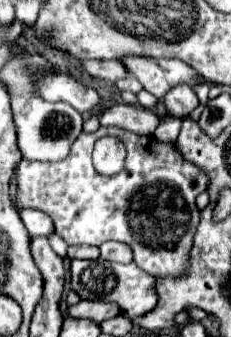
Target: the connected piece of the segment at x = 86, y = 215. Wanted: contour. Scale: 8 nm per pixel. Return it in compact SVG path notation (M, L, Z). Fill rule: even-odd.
M100 127L96 133L82 133L64 161L40 163L22 159L16 169L16 205L50 215L54 233L68 245L98 247L110 239L122 241L132 247L134 263L142 271L150 275L178 275L188 261L192 237L200 221L196 195L206 185L204 173L188 165L174 145L136 137L124 133L124 129ZM100 137L118 137L126 147L124 169L116 175L100 175L92 165L92 149ZM138 199L142 203L132 207Z

